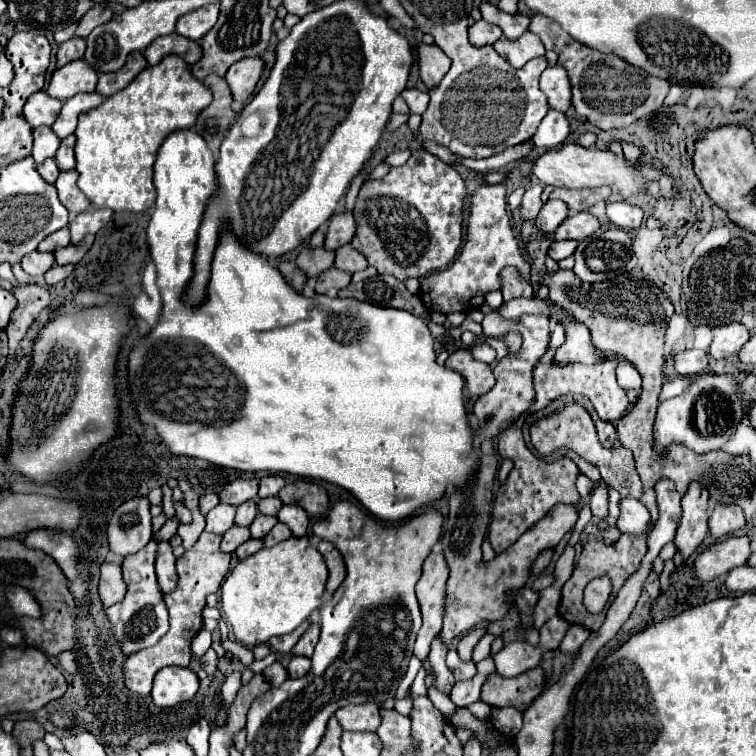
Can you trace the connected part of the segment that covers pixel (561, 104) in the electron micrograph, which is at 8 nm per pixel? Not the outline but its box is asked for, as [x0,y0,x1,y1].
[541,65,571,113]

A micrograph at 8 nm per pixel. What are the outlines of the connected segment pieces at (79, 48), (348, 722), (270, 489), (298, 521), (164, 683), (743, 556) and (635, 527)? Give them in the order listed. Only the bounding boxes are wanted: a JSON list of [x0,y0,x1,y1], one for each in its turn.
[[57,37,85,69],[335,703,381,733],[259,475,285,499],[277,505,309,537],[151,667,199,707],[697,537,751,581],[617,499,649,535]]

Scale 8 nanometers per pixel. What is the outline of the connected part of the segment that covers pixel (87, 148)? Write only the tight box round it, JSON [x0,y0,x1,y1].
[75,55,211,213]

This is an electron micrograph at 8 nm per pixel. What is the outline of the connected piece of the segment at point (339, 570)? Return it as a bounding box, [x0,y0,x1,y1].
[317,541,345,593]

